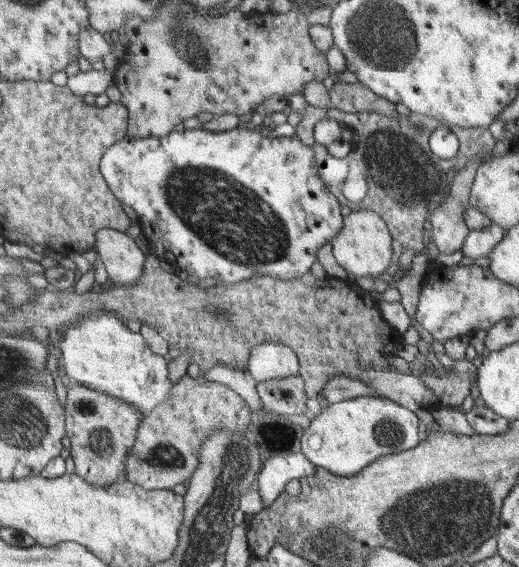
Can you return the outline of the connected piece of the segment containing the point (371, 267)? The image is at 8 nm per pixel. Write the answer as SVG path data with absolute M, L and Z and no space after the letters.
M356 207L344 218L344 228L330 242L332 252L339 265L357 277L377 277L387 271L393 258L393 238L388 225L375 211Z

